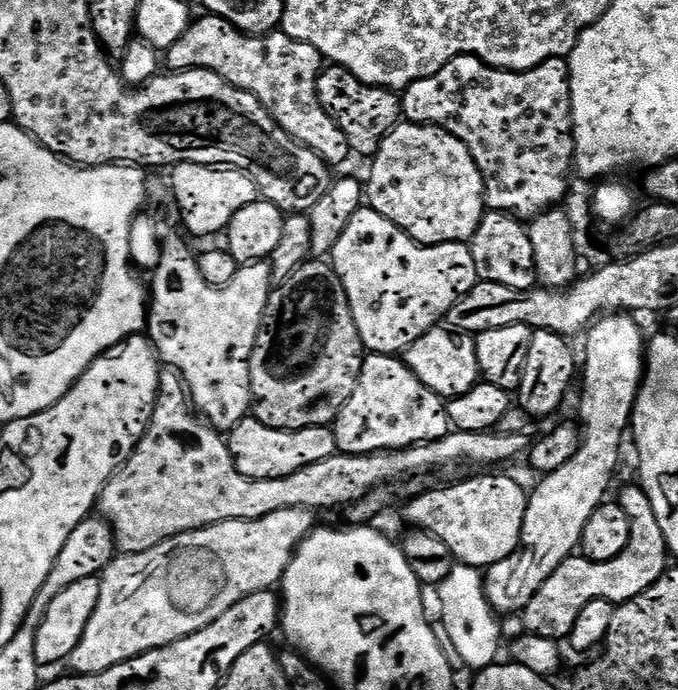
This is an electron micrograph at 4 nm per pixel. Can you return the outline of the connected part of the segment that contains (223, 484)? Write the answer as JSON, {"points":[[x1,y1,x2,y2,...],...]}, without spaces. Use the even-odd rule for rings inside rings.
{"points":[[164,366,160,369,156,405,146,434,106,482,98,501,98,512,116,532,117,549,121,553,138,554,150,550,150,546,158,546,158,542,166,542,166,538,227,520,253,520,287,508,343,509,363,500,369,492,377,491,384,486,380,484,390,480,428,472,431,468,444,468,459,460,500,464,515,456,523,457,529,447,529,437,523,432,452,430,441,440,430,440,413,448,371,452,365,456,337,454,286,478,255,480,238,474,227,439,196,411,178,370]]}

